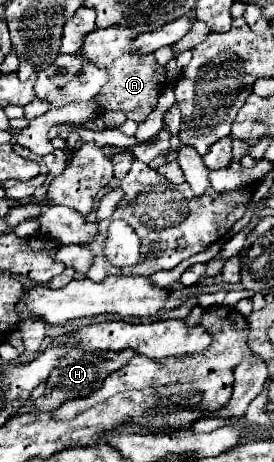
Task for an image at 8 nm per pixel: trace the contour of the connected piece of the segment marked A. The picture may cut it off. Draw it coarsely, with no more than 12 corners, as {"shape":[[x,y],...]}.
{"shape":[[95,29],[79,55],[107,69],[100,112],[143,123],[165,89],[165,67],[133,49],[137,31]]}

